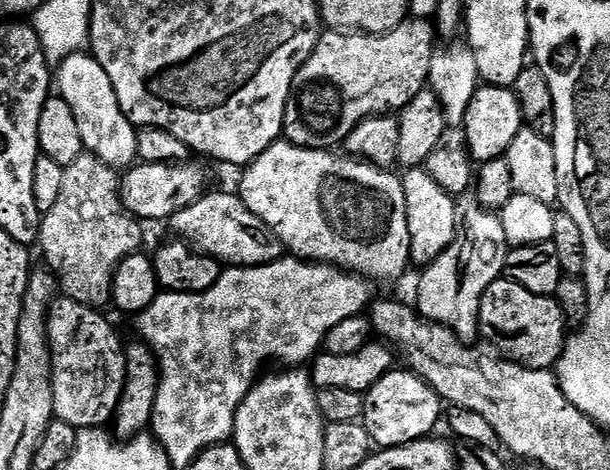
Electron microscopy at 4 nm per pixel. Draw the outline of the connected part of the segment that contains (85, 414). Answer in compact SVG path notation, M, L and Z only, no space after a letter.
M61 296L48 306L48 346L52 352L52 390L55 420L65 421L77 431L104 427L115 418L118 399L126 383L125 342L120 342L116 329L103 312L86 307L74 299Z

